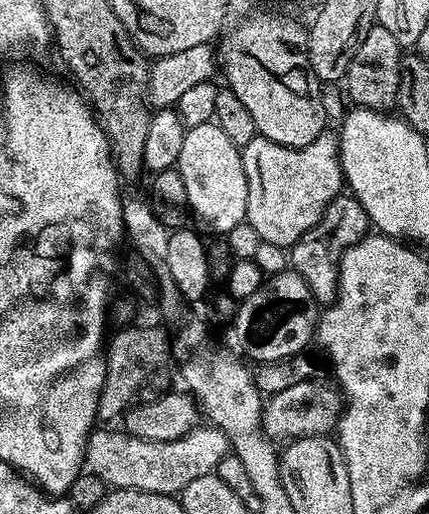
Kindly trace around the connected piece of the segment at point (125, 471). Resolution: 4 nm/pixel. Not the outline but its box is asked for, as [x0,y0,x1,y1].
[84,424,230,496]

